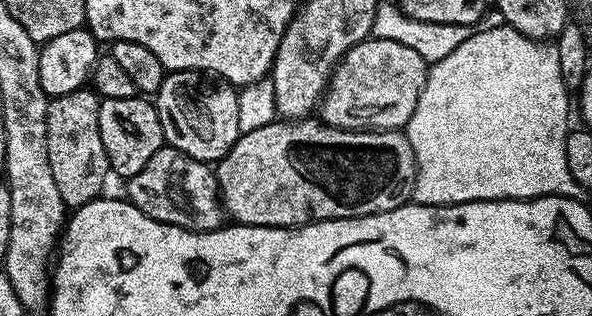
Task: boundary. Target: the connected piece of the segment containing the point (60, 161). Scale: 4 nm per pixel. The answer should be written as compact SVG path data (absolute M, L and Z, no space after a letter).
M80 89L68 95L54 96L47 105L49 169L53 169L57 190L71 209L100 198L109 176L105 145L101 145L100 102L100 96L94 90Z

